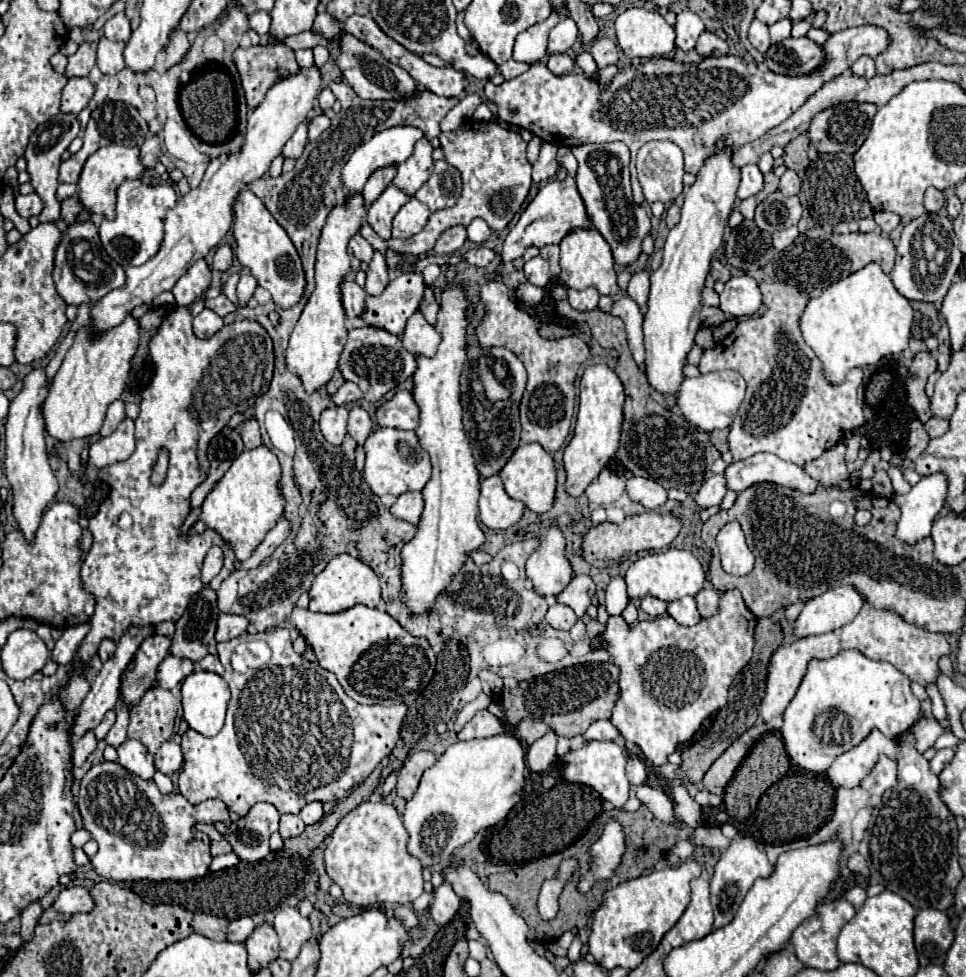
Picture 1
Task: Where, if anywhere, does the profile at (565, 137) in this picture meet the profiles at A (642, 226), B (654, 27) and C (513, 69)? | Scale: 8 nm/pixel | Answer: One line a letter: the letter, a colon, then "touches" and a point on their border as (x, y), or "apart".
A: touches (628, 165)
B: touches (654, 56)
C: touches (518, 75)

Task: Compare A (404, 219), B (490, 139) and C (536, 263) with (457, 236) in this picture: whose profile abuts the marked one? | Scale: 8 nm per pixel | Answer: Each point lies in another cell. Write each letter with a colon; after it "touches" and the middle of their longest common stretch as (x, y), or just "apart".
A: apart
B: touches (445, 230)
C: apart

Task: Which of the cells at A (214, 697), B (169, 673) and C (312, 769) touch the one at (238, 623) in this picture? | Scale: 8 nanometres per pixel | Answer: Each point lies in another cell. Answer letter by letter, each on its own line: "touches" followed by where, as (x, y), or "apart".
A: apart
B: apart
C: touches (227, 640)

